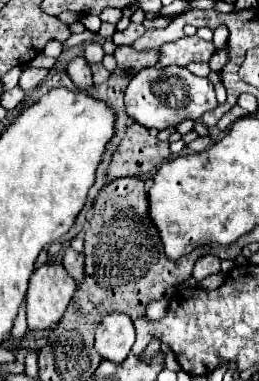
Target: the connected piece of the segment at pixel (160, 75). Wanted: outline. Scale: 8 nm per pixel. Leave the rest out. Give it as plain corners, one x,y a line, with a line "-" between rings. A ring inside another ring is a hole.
155,65
135,73
125,91
125,105
127,115
135,117
137,123
155,129
167,129
179,125
183,119
199,119
203,113
217,107
217,99
215,89
207,77
197,77
187,67

